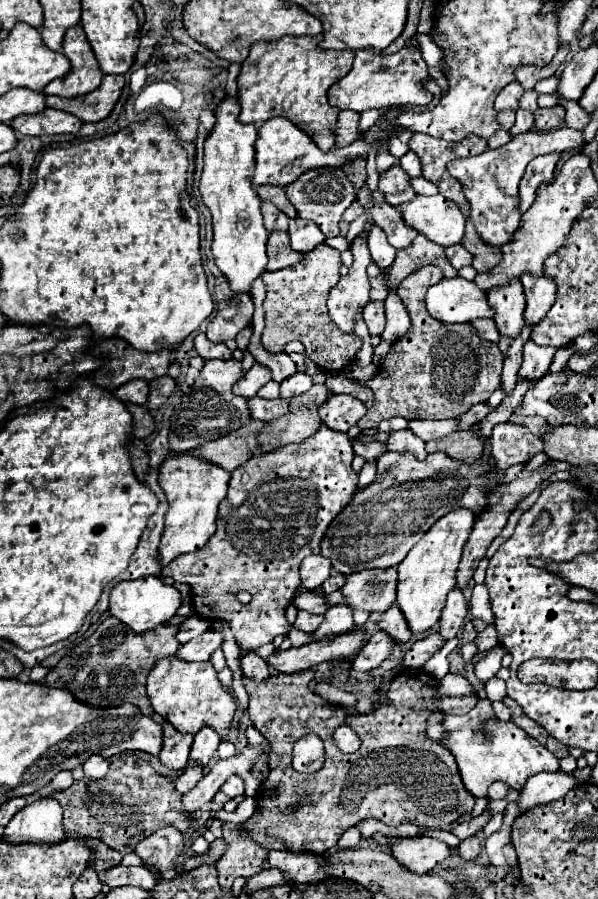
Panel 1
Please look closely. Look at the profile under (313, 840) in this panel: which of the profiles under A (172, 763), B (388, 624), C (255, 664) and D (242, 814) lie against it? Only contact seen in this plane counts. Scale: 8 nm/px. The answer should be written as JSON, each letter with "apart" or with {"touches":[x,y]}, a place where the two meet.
{"A":"apart","B":"apart","C":{"touches":[256,679]},"D":{"touches":[253,811]}}

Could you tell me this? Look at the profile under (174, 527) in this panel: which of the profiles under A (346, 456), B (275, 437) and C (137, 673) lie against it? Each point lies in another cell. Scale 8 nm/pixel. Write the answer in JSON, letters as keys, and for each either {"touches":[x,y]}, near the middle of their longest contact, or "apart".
{"A":{"touches":[215,529]},"B":"apart","C":"apart"}

